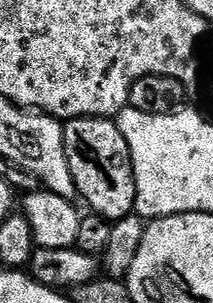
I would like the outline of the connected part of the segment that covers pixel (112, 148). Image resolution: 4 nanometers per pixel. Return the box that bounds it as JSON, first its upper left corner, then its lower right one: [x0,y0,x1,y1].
[64,118,136,222]

